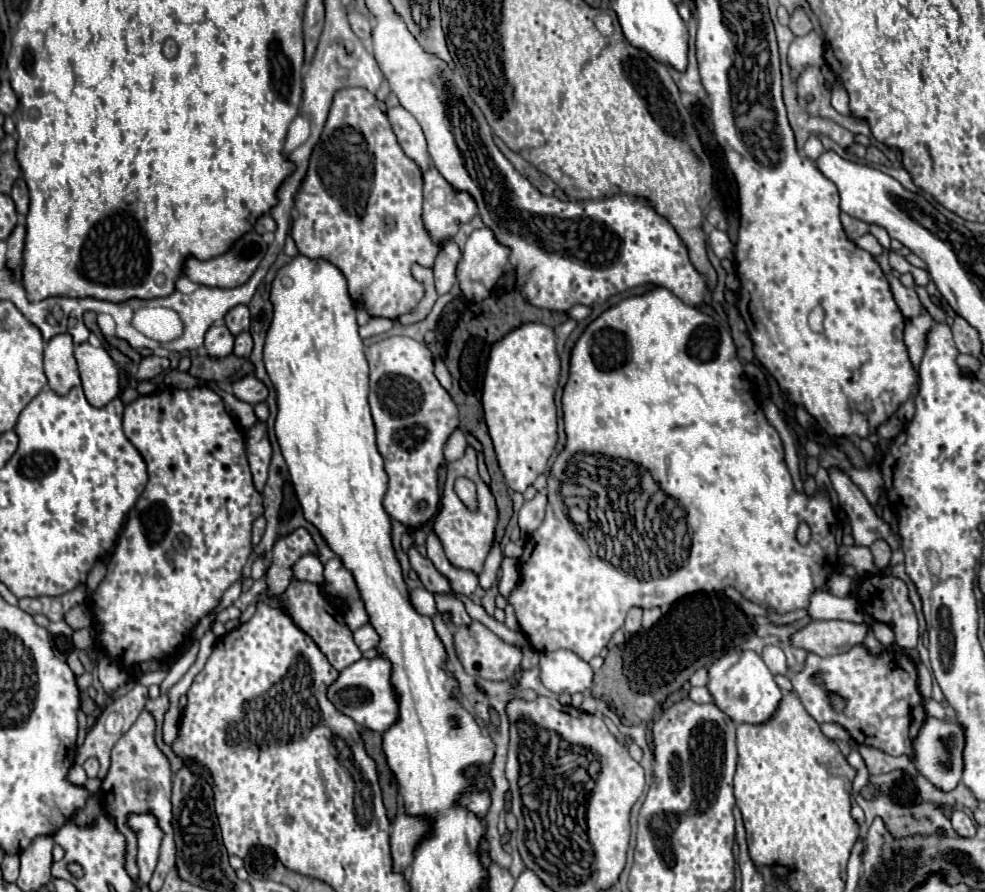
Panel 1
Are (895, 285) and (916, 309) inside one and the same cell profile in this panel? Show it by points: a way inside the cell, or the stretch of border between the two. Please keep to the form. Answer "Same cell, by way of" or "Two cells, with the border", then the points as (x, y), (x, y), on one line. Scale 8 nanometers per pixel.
Same cell, by way of (909, 303)

